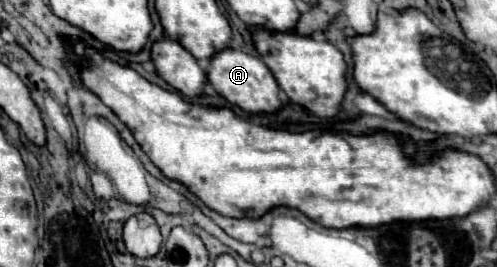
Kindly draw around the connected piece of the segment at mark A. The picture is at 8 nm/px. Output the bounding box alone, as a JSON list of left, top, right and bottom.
[207,46,283,112]

